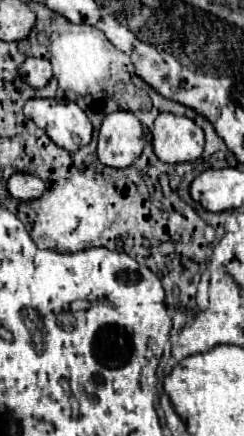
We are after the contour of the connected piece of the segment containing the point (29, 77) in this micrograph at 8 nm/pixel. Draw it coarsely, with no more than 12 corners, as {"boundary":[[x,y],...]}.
{"boundary":[[28,57],[20,77],[32,87],[44,87],[52,77],[46,59]]}

